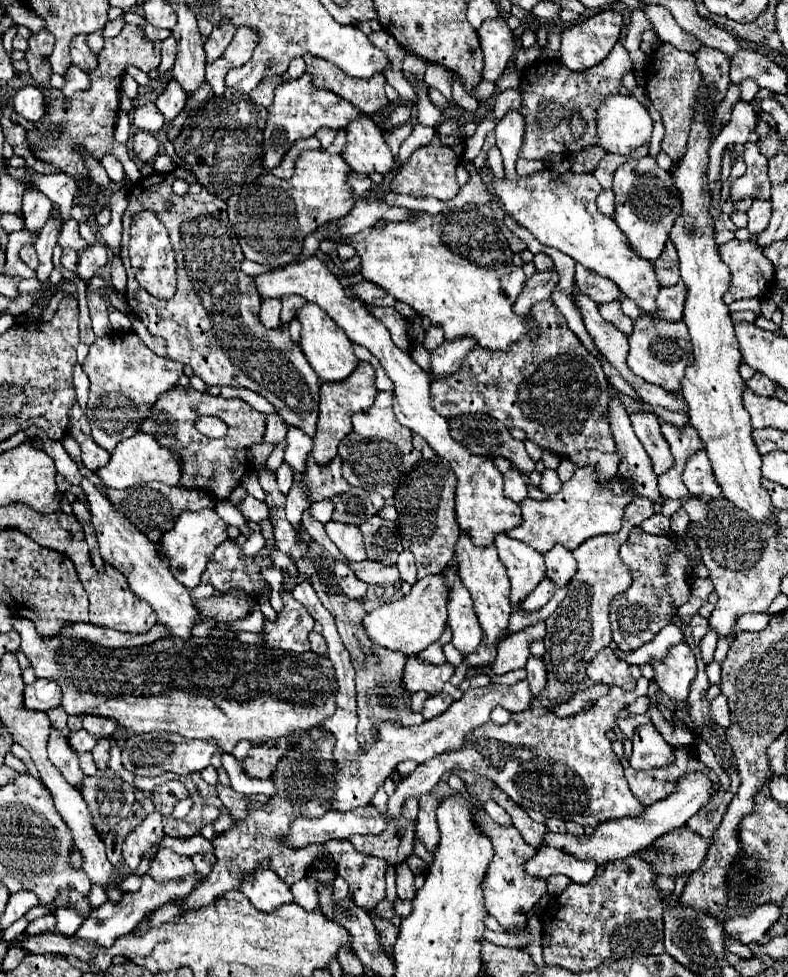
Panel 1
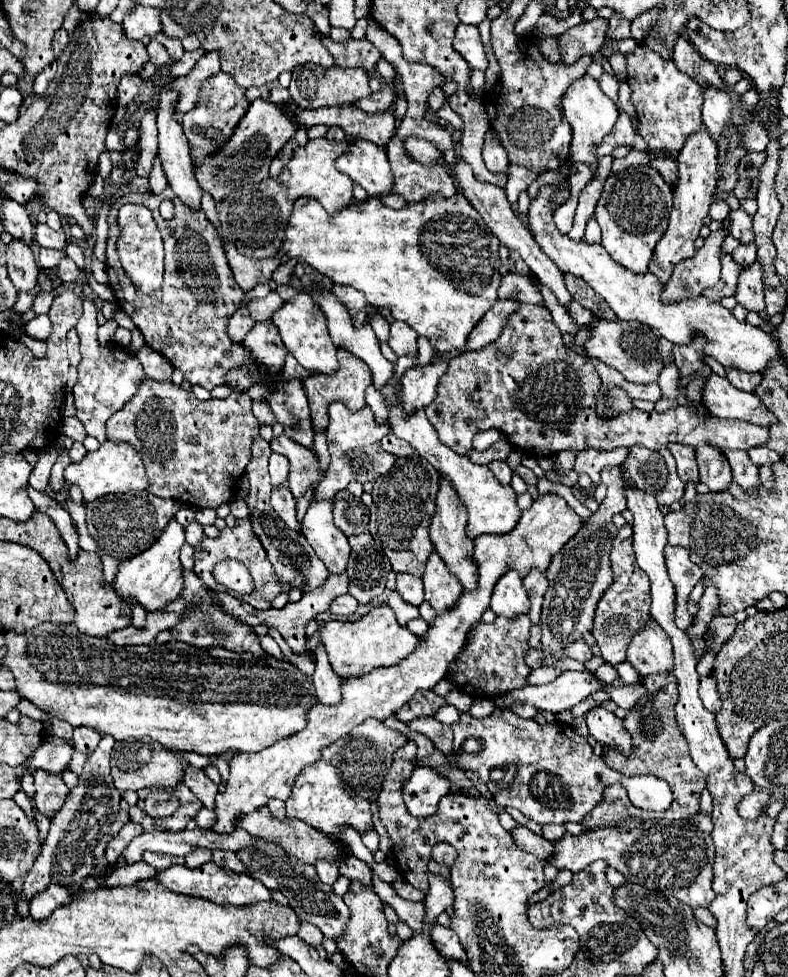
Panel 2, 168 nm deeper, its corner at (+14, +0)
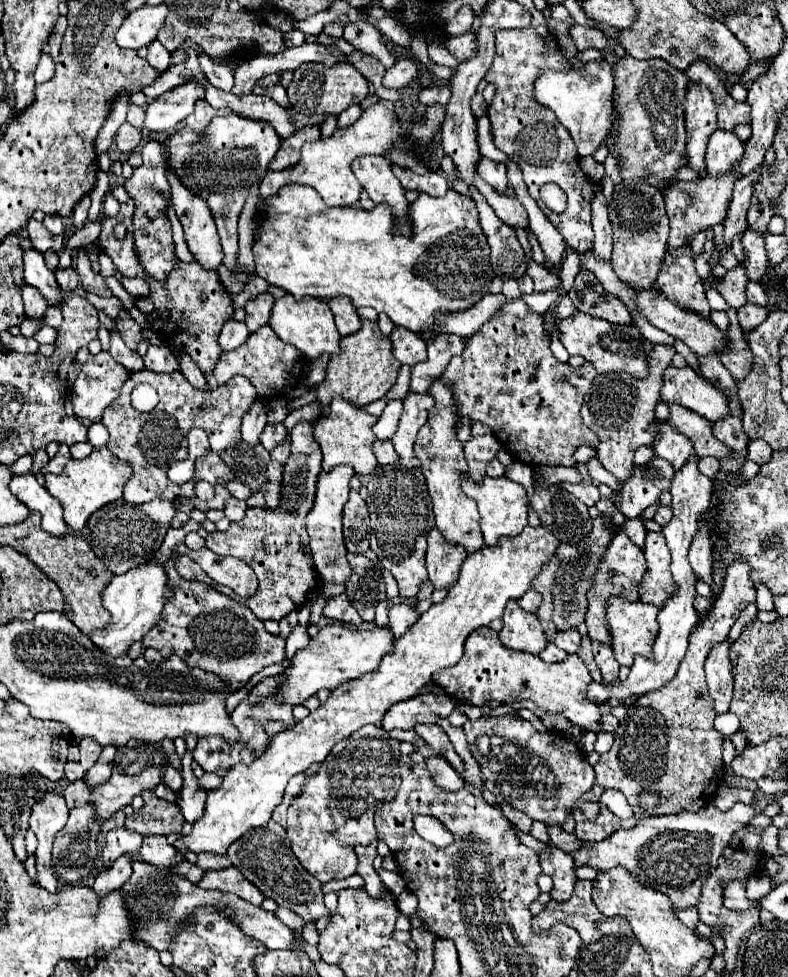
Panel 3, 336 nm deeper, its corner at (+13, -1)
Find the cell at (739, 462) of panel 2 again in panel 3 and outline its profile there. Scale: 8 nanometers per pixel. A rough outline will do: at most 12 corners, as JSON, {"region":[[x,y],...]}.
{"region":[[668,404],[668,424],[718,460],[732,450],[712,434],[712,422]]}

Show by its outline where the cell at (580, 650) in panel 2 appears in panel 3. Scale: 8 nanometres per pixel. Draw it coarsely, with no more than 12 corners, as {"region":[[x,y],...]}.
{"region":[[578,630],[558,632],[554,644],[568,654],[580,650]]}

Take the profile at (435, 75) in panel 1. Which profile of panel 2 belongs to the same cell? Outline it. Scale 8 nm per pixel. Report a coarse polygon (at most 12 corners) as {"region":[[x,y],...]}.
{"region":[[443,89],[429,97],[429,109],[437,113],[447,103]]}

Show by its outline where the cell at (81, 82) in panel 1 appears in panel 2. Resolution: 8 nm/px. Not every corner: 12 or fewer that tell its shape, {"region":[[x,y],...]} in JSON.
{"region":[[53,61],[35,77],[33,93],[45,93],[53,81],[57,63]]}

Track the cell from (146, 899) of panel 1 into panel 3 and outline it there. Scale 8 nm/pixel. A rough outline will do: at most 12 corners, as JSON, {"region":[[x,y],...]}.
{"region":[[234,866],[208,870],[198,882],[204,890],[236,894],[254,906],[264,894]]}

